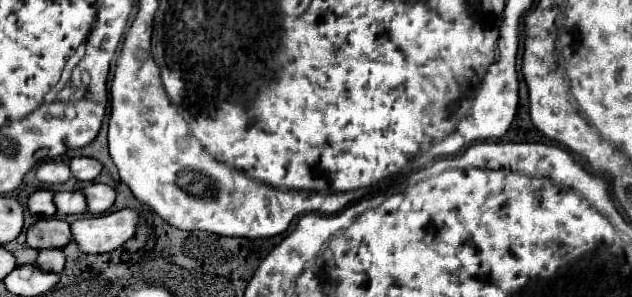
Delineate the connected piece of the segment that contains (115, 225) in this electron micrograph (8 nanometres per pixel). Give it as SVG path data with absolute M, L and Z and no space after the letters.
M123 208L111 214L81 218L71 224L73 240L87 254L105 254L121 248L137 230L139 212Z

